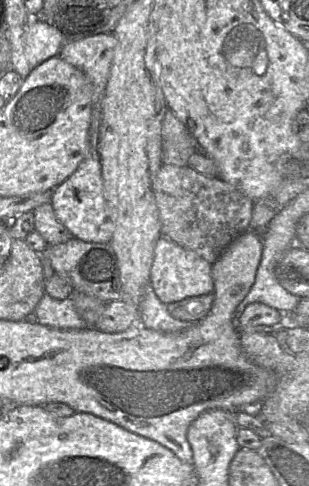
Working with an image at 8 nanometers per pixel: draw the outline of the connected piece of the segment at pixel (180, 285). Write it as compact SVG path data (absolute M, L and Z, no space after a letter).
M161 236L154 246L150 286L158 299L165 305L186 298L212 293L214 291L212 265L195 252L183 248L168 238Z

